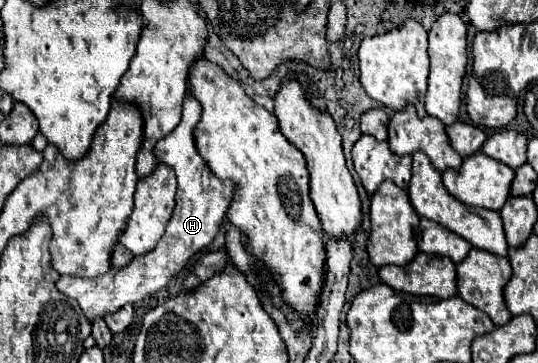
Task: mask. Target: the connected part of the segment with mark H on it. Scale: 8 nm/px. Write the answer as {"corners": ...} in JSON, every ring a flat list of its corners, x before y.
{"corners":[[185,97,183,103,183,119,181,123,161,141,157,141,153,153,159,163,169,165,175,175,177,175,177,197,175,197,175,209,173,215,167,223,167,229,163,237,159,239,157,247,145,255,133,257,125,267,121,269,109,269,109,273,93,277,93,279,83,279,83,277,73,277,73,275,61,275,59,281,55,283,57,289,73,297,83,313,93,321,95,317,103,317,105,313,113,313,121,309,125,303,137,303,153,293,157,293,161,287,169,283,173,275,177,275,185,263,203,247,207,247,213,237,219,231,219,223,225,217,227,207,231,205,233,193,235,193,235,181,231,179,217,179,213,171,207,167,203,157,197,151,193,129,199,123,201,117,201,103,197,103,195,97]]}

